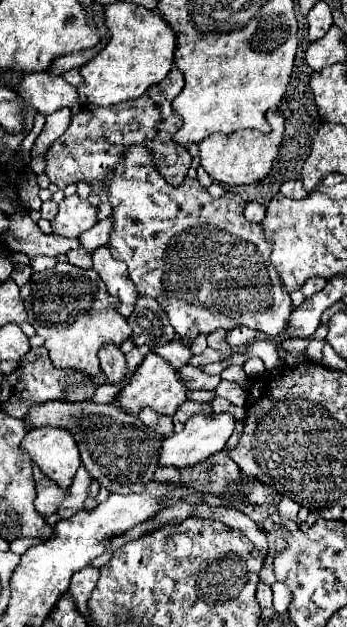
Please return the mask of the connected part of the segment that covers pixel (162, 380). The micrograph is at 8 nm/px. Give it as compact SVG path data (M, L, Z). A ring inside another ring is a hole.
M147 353L143 363L135 369L135 373L121 387L115 405L121 407L129 415L137 415L143 407L151 407L159 415L173 415L181 403L185 403L185 387L179 381L177 371L157 353Z

